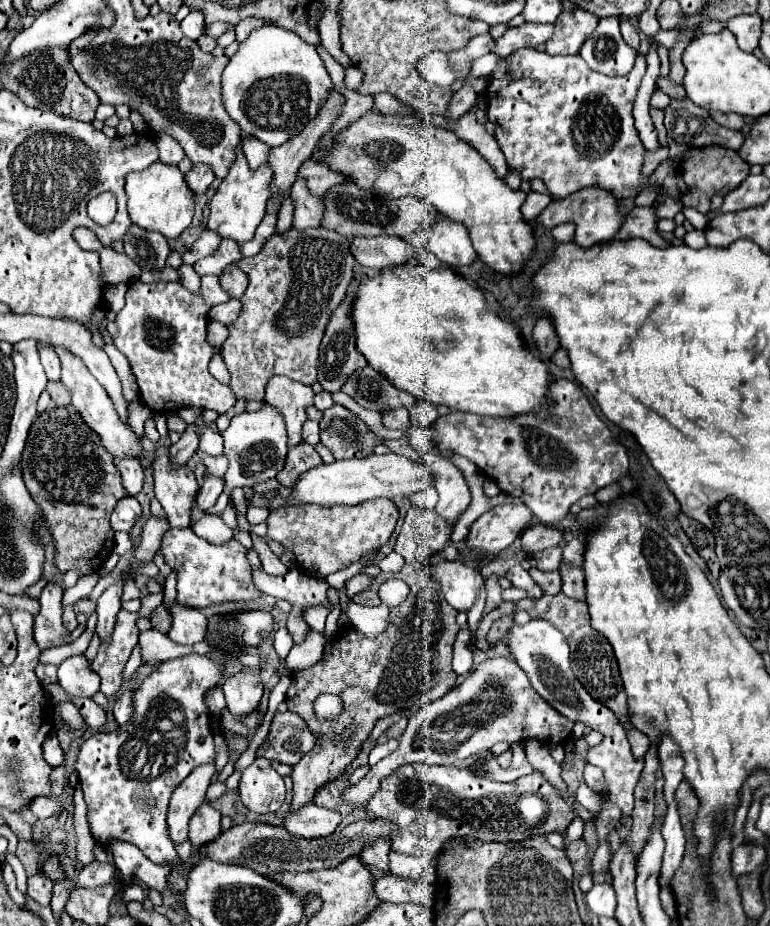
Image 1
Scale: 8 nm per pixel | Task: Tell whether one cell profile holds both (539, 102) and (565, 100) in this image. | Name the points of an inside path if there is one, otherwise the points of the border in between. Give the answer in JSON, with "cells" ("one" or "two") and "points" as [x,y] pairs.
{"cells":"one","points":[[552,98]]}

